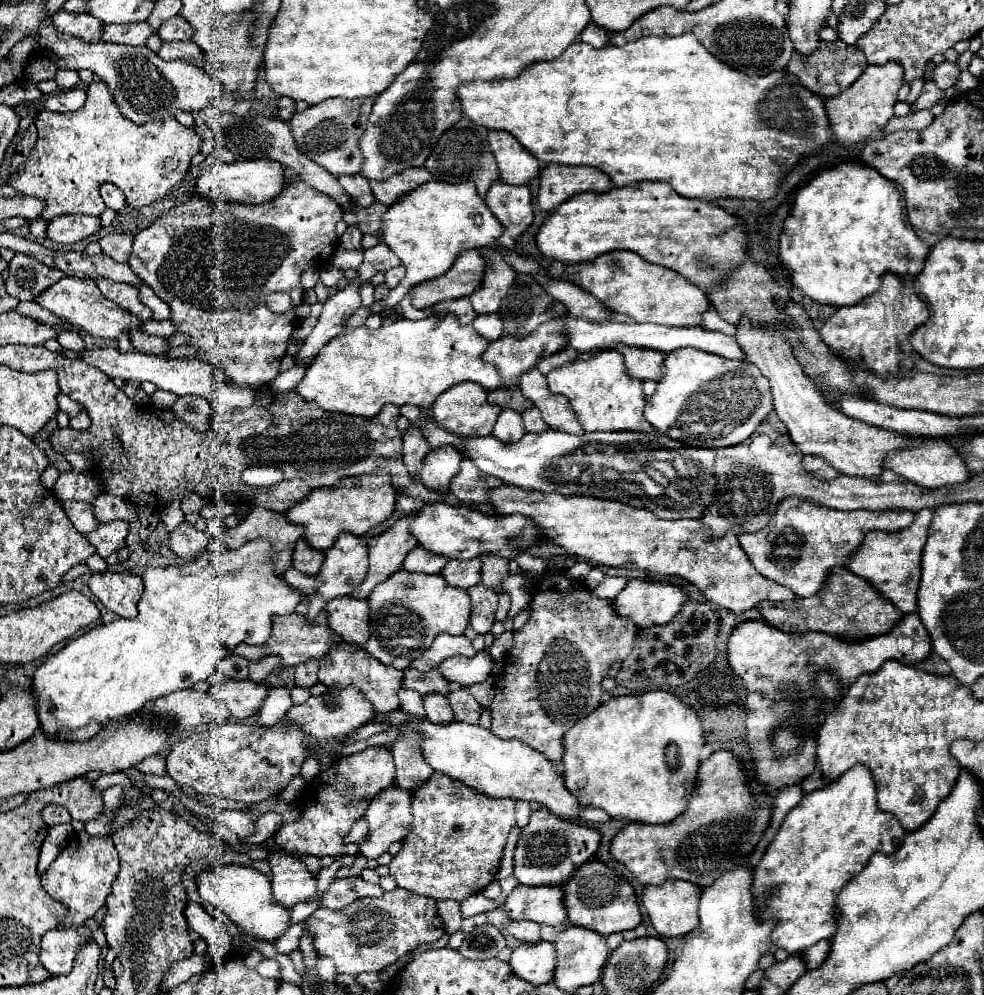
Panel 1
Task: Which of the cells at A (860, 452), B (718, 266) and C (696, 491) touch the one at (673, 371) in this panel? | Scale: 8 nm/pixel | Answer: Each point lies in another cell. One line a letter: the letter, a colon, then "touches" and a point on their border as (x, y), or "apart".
A: touches (766, 380)
B: apart
C: touches (683, 443)

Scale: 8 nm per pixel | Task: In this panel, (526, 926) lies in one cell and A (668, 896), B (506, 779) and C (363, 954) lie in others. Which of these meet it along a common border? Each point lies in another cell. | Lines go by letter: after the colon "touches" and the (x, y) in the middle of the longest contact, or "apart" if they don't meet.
A: apart
B: apart
C: apart

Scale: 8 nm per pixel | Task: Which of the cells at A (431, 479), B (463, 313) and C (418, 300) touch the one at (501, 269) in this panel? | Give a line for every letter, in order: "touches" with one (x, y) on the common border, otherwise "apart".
A: apart
B: touches (471, 306)
C: touches (484, 270)

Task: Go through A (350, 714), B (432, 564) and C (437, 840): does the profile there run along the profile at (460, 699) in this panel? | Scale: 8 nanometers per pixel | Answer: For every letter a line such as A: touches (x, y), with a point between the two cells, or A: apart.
A: apart
B: apart
C: apart

